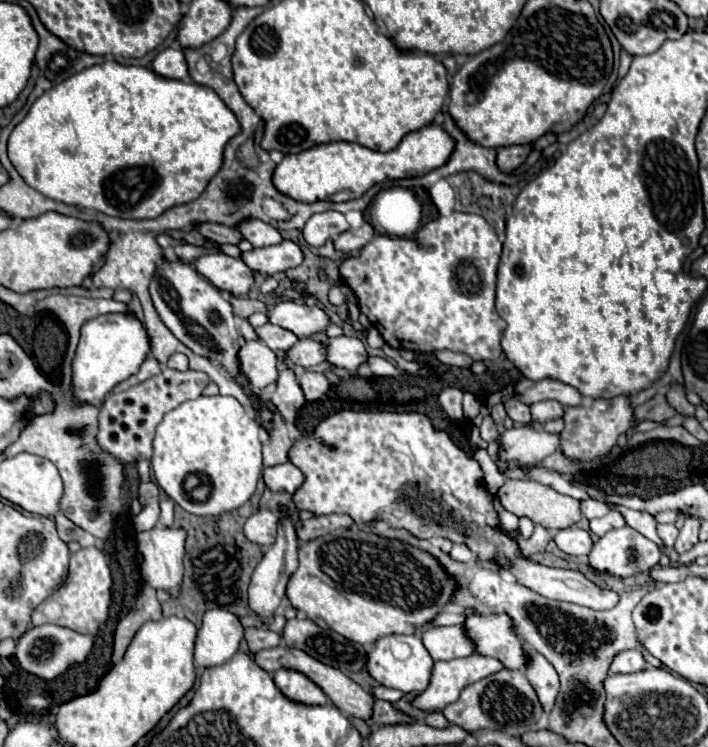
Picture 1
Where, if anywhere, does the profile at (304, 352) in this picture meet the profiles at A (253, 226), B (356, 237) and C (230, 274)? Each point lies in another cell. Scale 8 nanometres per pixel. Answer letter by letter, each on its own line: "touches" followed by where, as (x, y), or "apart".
A: apart
B: apart
C: apart

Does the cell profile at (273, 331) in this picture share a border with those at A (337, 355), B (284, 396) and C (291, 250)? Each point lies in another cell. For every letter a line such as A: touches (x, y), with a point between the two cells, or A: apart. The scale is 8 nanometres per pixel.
A: apart
B: apart
C: apart

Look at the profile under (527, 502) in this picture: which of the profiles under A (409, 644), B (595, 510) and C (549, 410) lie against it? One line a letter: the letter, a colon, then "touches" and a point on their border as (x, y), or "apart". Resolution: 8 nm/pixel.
A: apart
B: touches (581, 510)
C: apart

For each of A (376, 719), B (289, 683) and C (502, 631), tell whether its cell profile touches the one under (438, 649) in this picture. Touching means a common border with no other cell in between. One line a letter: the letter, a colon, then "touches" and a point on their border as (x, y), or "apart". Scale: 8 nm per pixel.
A: apart
B: apart
C: touches (469, 638)

